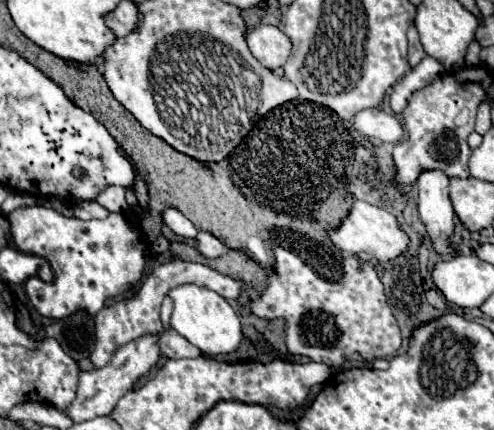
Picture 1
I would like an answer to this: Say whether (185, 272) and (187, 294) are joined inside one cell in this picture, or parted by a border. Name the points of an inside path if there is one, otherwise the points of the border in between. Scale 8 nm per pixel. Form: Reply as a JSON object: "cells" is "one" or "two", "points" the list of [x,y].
{"cells":"two","points":[[168,296],[172,289],[192,284],[214,291],[220,297],[231,302]]}

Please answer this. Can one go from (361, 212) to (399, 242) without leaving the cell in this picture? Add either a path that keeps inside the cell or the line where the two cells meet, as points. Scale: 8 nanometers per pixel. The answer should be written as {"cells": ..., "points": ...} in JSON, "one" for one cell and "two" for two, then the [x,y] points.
{"cells":"one","points":[[378,228]]}

